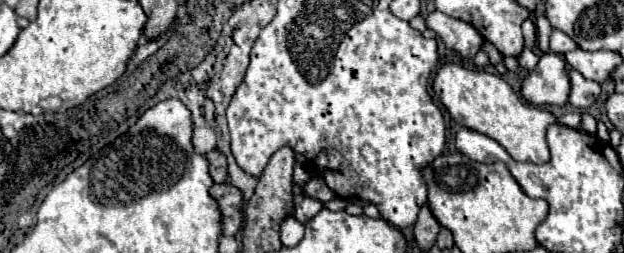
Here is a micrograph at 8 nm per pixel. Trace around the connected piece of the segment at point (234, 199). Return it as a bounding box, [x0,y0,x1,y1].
[210,184,242,236]

